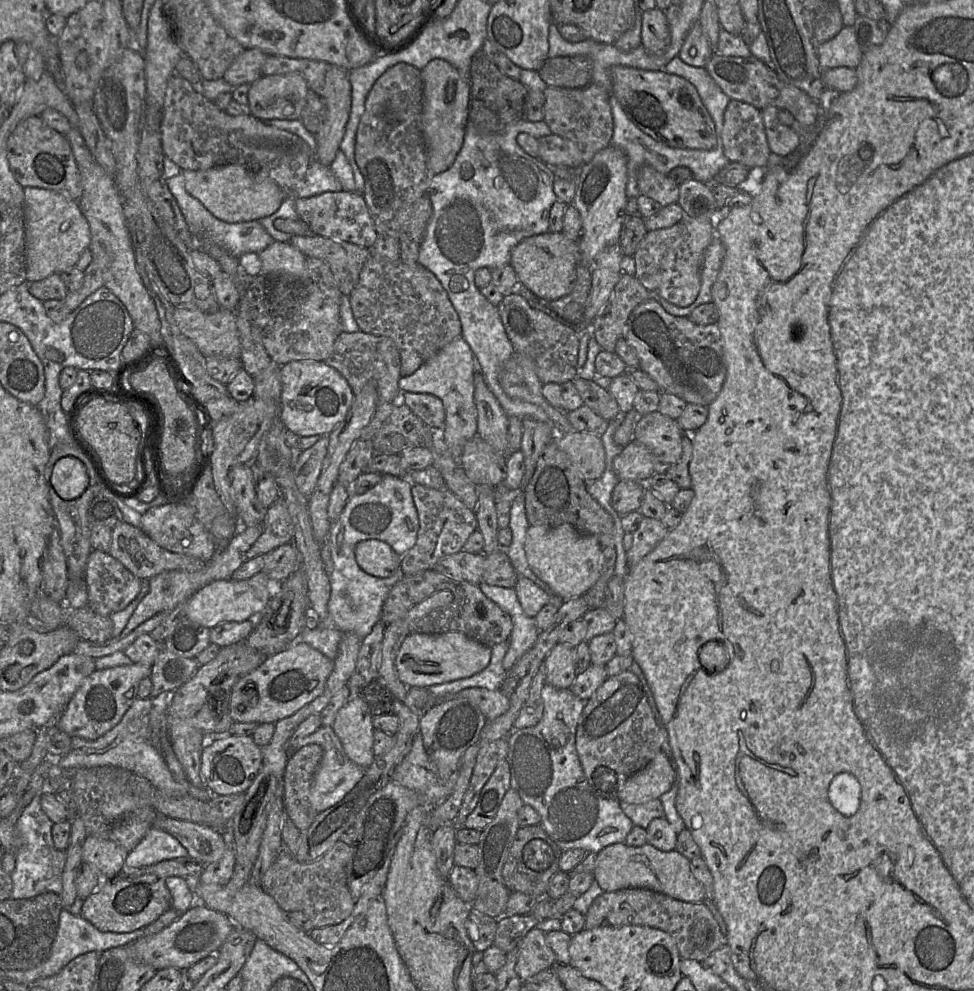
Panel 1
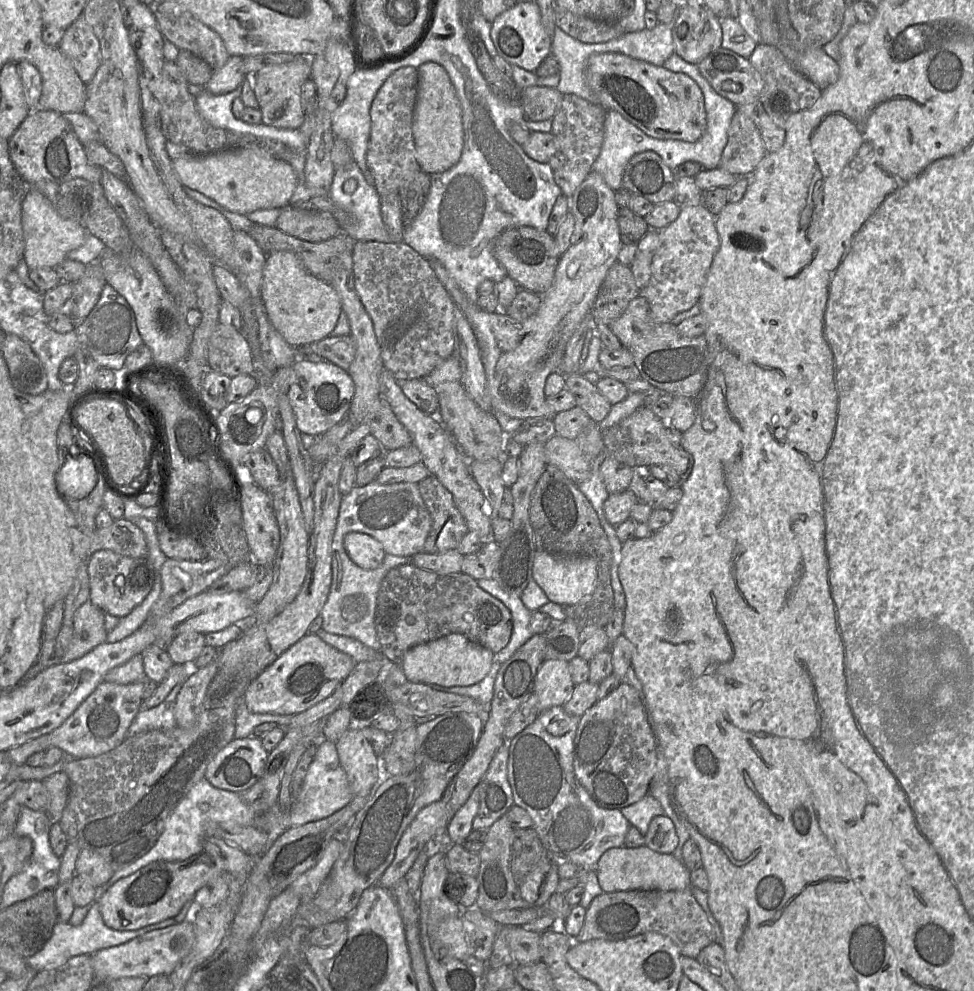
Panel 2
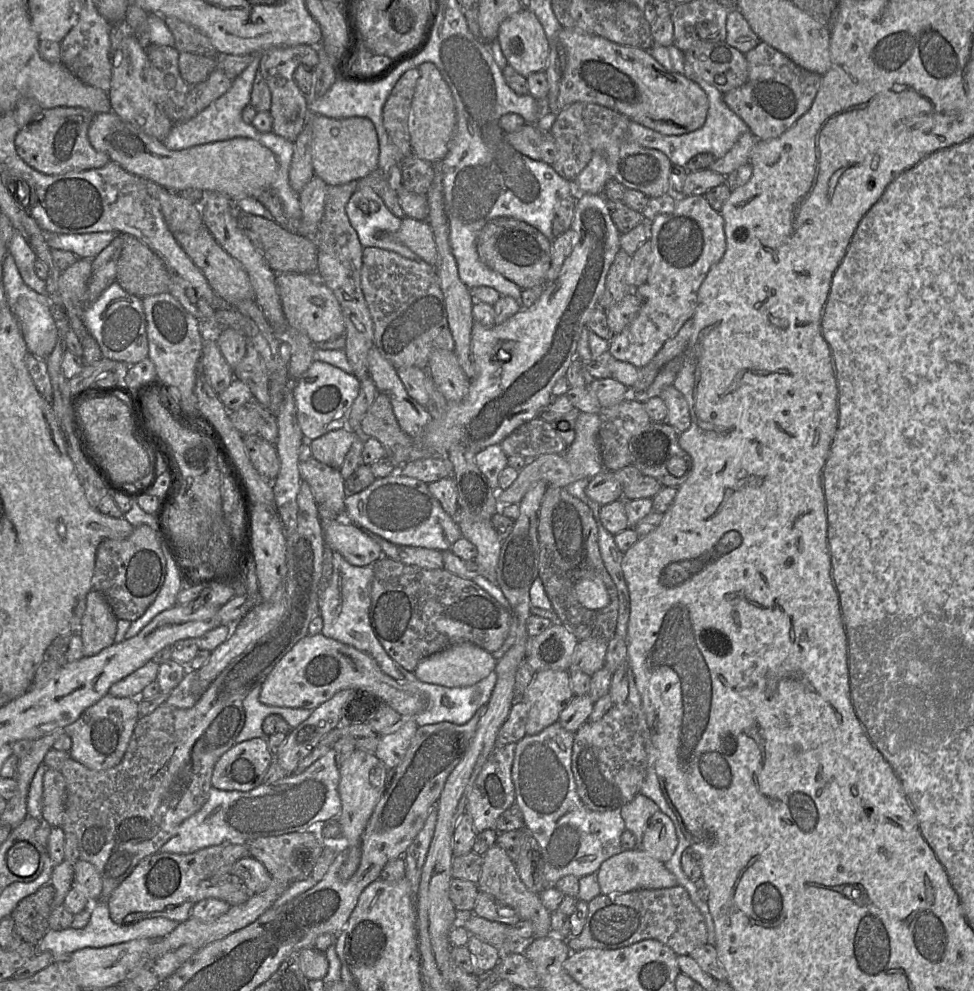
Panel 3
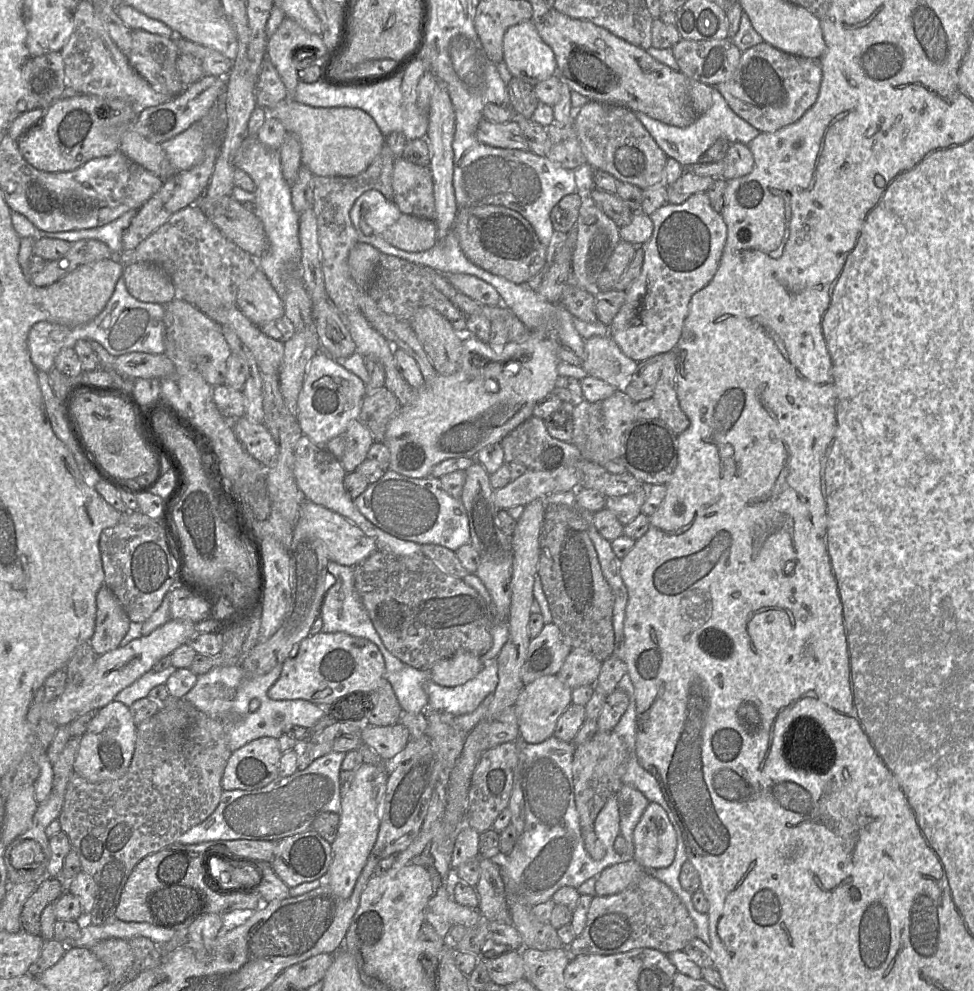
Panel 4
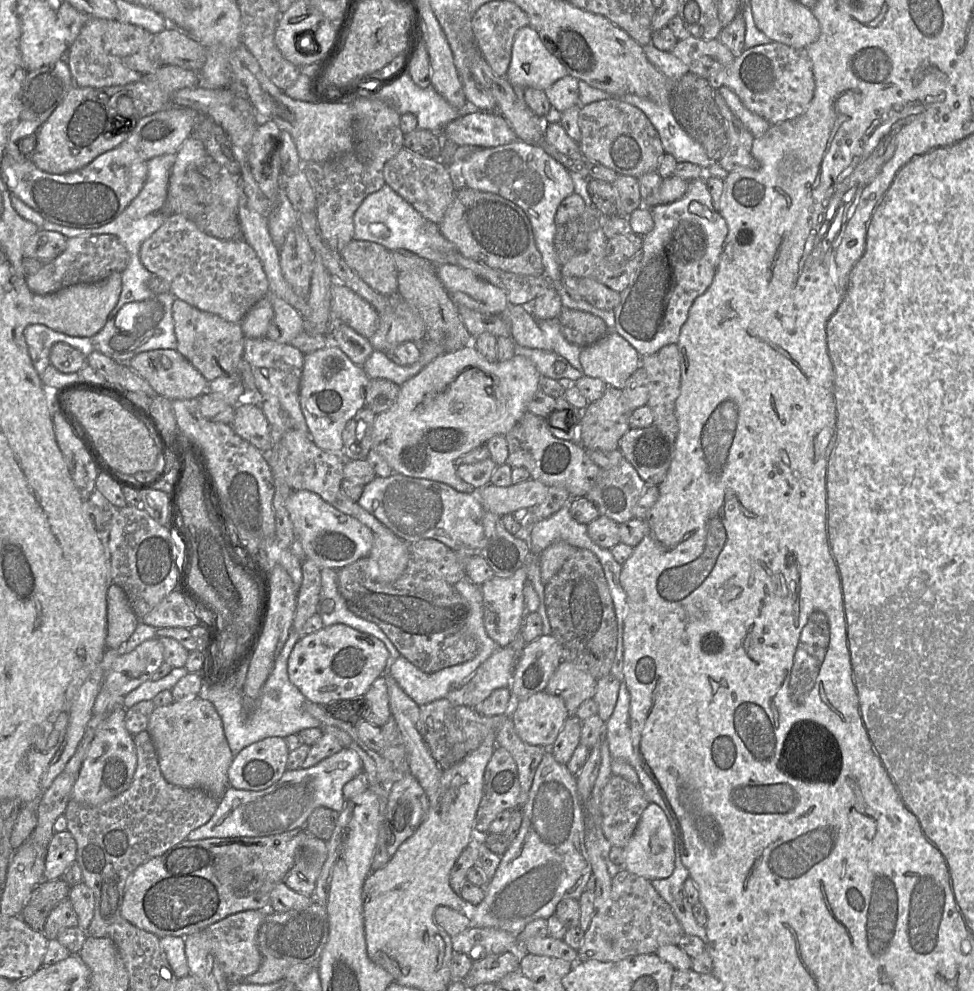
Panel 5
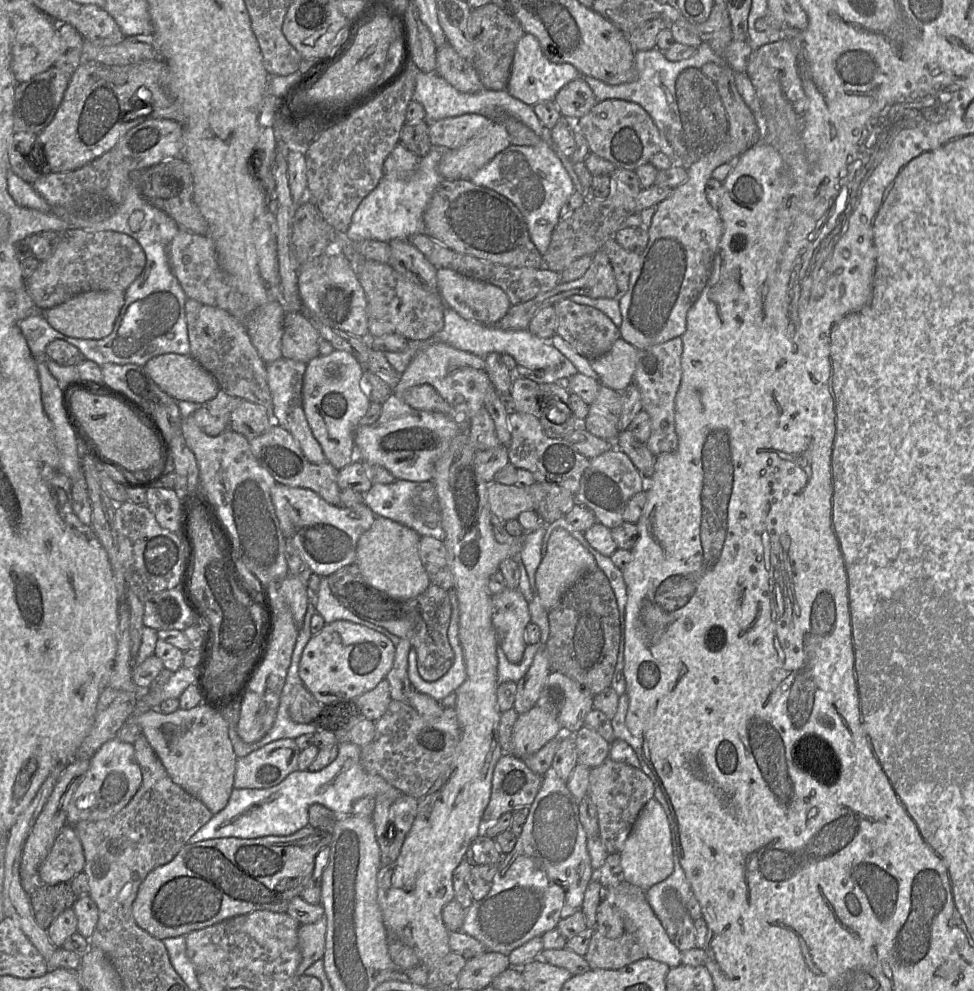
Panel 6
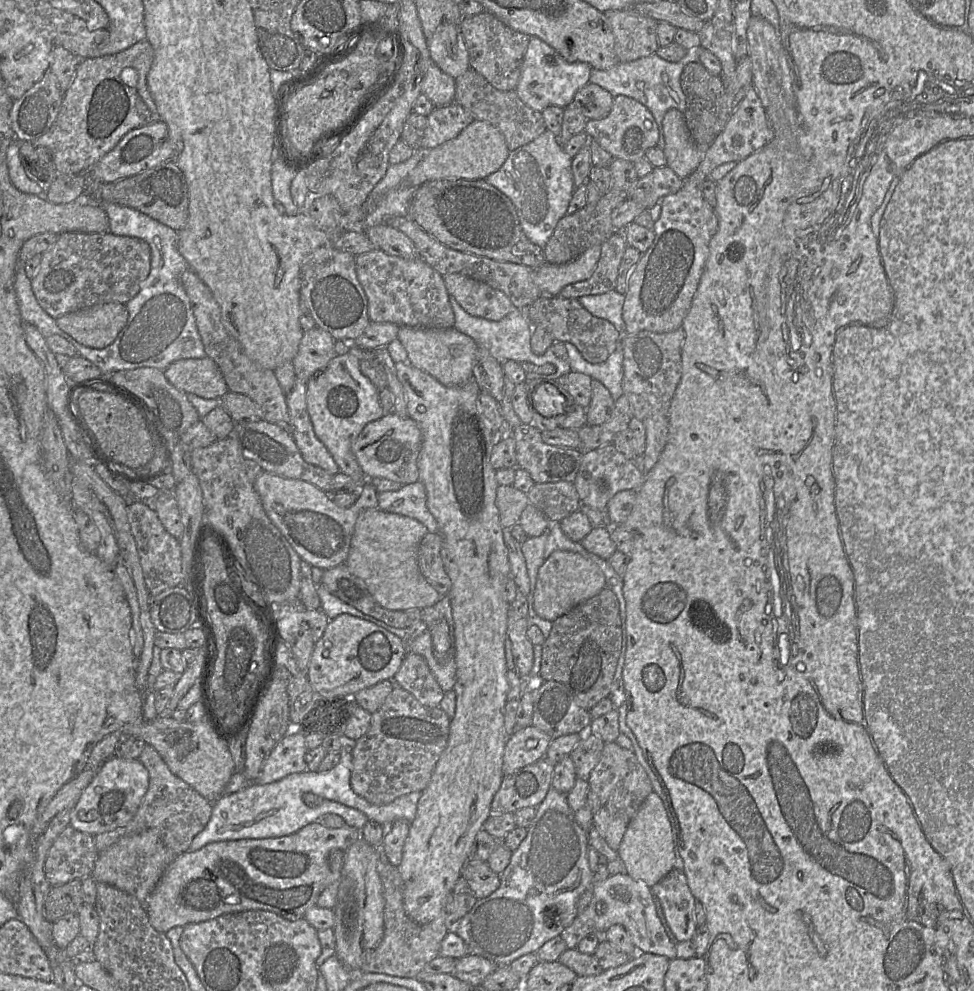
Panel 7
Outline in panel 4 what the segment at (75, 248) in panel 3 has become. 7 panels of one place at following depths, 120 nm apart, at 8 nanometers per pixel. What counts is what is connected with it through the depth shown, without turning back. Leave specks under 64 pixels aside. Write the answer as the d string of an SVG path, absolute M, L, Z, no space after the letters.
M131 209L112 222L92 229L63 232L47 232L40 230L40 238L60 239L70 243L85 239L96 239L107 244L114 255L119 255L123 251L123 233L130 226L132 219L137 214L137 211L137 209Z

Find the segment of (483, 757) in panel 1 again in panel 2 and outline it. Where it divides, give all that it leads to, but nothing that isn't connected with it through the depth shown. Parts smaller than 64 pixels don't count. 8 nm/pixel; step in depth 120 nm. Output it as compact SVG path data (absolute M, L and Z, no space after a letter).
M478 785L472 790L468 800L456 812L447 825L446 843L460 844L464 842L470 832L473 830L472 822L477 814L480 802L480 792Z

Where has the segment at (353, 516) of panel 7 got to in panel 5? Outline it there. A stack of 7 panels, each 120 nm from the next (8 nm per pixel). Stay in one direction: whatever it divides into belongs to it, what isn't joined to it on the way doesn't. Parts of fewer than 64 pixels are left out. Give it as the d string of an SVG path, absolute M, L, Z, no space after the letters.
M306 490L293 491L286 501L286 509L305 557L321 569L339 570L368 556L374 541L371 529L356 518L337 510L317 494Z

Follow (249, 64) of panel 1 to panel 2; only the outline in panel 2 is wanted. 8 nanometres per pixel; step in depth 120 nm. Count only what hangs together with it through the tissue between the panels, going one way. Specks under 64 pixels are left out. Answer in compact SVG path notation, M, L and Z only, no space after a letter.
M230 56L227 62L213 73L203 89L214 95L225 94L241 86L246 77L243 57Z

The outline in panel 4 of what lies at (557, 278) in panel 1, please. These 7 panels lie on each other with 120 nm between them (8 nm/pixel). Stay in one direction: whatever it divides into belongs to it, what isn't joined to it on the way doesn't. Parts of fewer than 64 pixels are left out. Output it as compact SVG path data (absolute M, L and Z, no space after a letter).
M483 205L458 210L452 231L465 256L480 268L516 284L525 285L539 273L546 263L551 263L553 250L548 250L537 237L532 225L518 212L503 206Z

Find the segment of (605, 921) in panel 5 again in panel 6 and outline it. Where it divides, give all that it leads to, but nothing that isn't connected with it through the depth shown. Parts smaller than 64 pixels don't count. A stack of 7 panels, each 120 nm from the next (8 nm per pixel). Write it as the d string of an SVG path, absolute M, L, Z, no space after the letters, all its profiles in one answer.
M598 930L593 931L584 958L591 969L619 970L631 963L648 957L637 938L625 931L617 939L609 939Z

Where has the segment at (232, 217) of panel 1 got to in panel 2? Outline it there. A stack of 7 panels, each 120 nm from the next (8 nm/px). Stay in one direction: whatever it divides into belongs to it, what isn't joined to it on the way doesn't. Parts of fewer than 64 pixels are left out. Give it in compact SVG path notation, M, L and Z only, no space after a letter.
M236 148L206 155L188 153L172 161L182 186L200 192L223 208L242 215L260 209L283 208L297 187L292 166L260 148Z

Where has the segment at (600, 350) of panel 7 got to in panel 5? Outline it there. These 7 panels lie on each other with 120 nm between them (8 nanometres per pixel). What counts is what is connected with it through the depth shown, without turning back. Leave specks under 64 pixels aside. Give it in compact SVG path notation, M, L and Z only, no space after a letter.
M563 308L558 318L566 340L581 348L596 343L609 332L603 319L588 312Z

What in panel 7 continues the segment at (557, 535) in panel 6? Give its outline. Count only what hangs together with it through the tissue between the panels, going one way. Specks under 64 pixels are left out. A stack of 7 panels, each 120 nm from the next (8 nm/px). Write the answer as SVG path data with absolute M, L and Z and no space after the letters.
M554 551L538 570L534 591L534 610L543 619L553 622L578 604L601 592L606 579L600 567L572 551Z

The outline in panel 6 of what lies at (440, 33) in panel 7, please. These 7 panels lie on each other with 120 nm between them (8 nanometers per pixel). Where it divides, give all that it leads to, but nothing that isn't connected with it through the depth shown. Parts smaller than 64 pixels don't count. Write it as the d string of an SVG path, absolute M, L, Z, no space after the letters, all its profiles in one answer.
M448 43L438 48L435 72L460 92L476 93L484 89L474 65L462 58Z

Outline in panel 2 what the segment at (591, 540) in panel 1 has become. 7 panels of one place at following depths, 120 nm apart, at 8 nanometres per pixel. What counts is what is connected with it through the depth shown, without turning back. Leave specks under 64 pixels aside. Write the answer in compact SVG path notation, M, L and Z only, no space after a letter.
M536 549L532 579L541 587L551 602L566 606L587 601L595 590L596 578L597 562L590 556L560 557Z

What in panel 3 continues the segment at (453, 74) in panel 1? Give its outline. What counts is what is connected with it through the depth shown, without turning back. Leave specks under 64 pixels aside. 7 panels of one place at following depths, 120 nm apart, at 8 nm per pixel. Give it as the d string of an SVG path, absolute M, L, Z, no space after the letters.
M431 62L419 67L409 118L412 153L434 165L440 163L449 150L456 129L456 109L451 90L439 69Z

